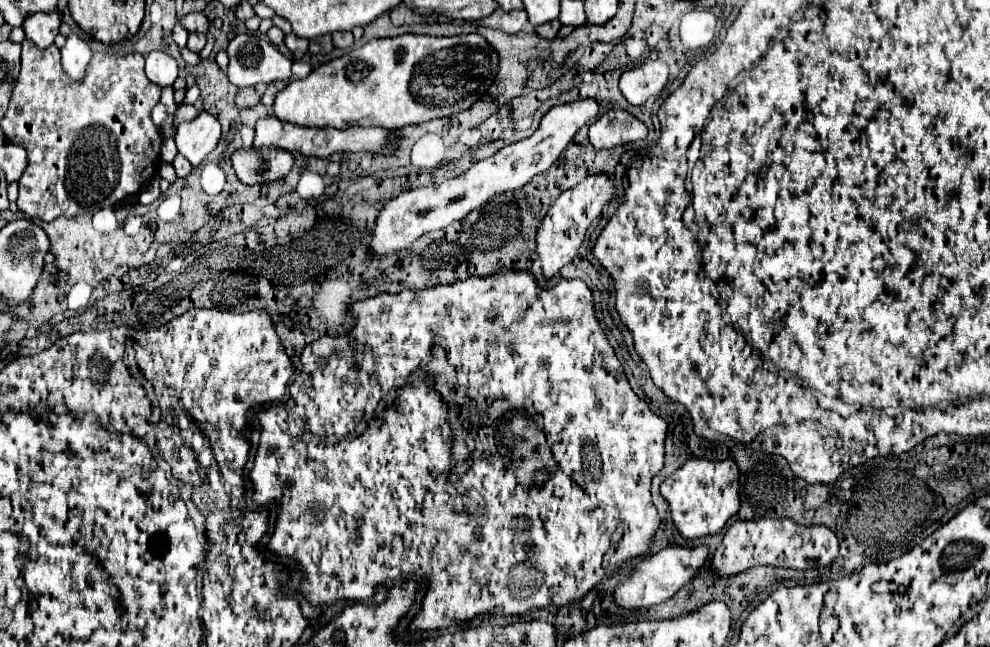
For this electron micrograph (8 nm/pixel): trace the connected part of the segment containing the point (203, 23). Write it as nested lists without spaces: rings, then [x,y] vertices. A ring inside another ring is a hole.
[[[191,12],[179,20],[189,32],[207,32],[209,30],[209,20],[203,12]]]

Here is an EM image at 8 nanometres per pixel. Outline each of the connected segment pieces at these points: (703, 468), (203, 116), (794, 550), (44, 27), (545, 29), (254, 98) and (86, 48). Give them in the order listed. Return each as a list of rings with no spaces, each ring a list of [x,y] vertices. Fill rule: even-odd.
[[[705,458],[687,460],[675,474],[661,484],[661,496],[669,502],[677,532],[687,538],[703,538],[723,530],[727,520],[739,512],[739,468],[733,460],[713,462]]]
[[[199,108],[193,120],[185,120],[177,126],[175,144],[177,150],[193,164],[199,166],[207,154],[217,146],[221,138],[221,124],[215,116]]]
[[[761,518],[761,520],[737,520],[733,522],[719,548],[711,558],[711,572],[719,576],[735,576],[753,566],[781,566],[781,568],[819,568],[833,562],[839,552],[837,538],[825,526],[799,526],[789,518]]]
[[[57,10],[37,12],[29,16],[23,24],[25,36],[33,40],[39,48],[47,48],[49,44],[53,44],[55,36],[59,34],[59,26],[61,26],[61,14]]]
[[[555,18],[551,24],[541,24],[539,28],[535,28],[535,32],[541,36],[541,38],[555,38],[557,36],[557,30],[561,28],[561,22]]]
[[[251,86],[251,88],[239,88],[237,96],[235,96],[235,104],[239,108],[249,108],[249,106],[255,106],[261,102],[261,90],[257,86]]]
[[[77,34],[67,36],[67,42],[61,48],[61,62],[63,62],[65,72],[73,80],[81,80],[83,74],[85,74],[85,68],[87,68],[89,60],[91,60],[91,54],[93,54],[93,50],[91,50],[91,46],[89,46],[87,40],[83,40]]]

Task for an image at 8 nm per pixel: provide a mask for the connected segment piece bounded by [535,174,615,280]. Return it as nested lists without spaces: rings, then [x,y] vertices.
[[[589,176],[585,180],[581,180],[577,186],[565,190],[549,208],[549,212],[545,214],[543,222],[537,228],[537,236],[535,236],[535,252],[541,258],[541,268],[543,268],[543,276],[549,280],[553,274],[557,274],[565,264],[569,264],[577,252],[579,246],[585,238],[585,232],[589,228],[589,224],[601,216],[605,204],[609,204],[615,198],[615,188],[609,176]]]

